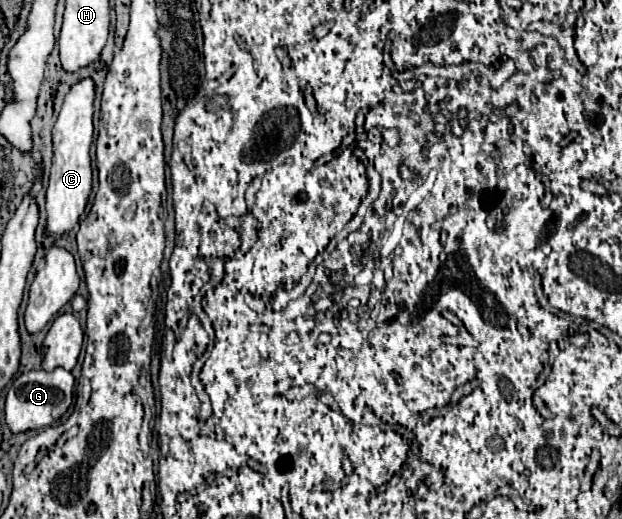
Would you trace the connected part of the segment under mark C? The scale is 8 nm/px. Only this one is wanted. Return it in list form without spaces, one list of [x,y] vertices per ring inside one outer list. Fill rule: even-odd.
[[[82,79],[76,83],[58,115],[58,121],[52,129],[52,169],[46,189],[46,235],[64,235],[72,231],[80,215],[84,213],[90,193],[92,193],[92,165],[90,165],[90,145],[92,145],[92,103],[94,103],[94,81]]]

